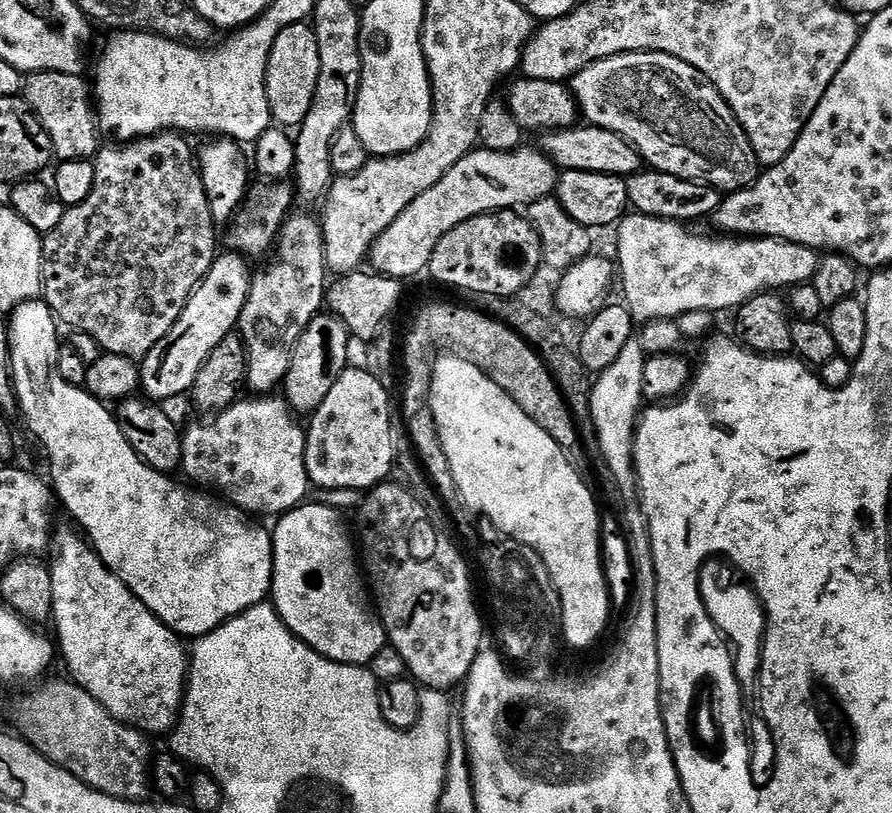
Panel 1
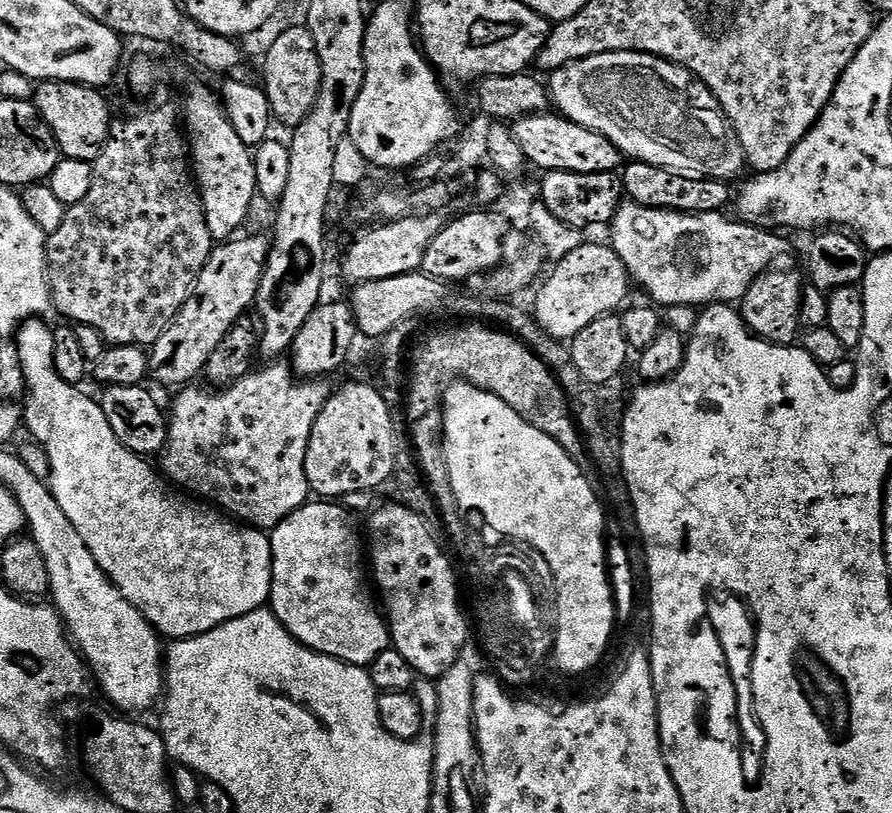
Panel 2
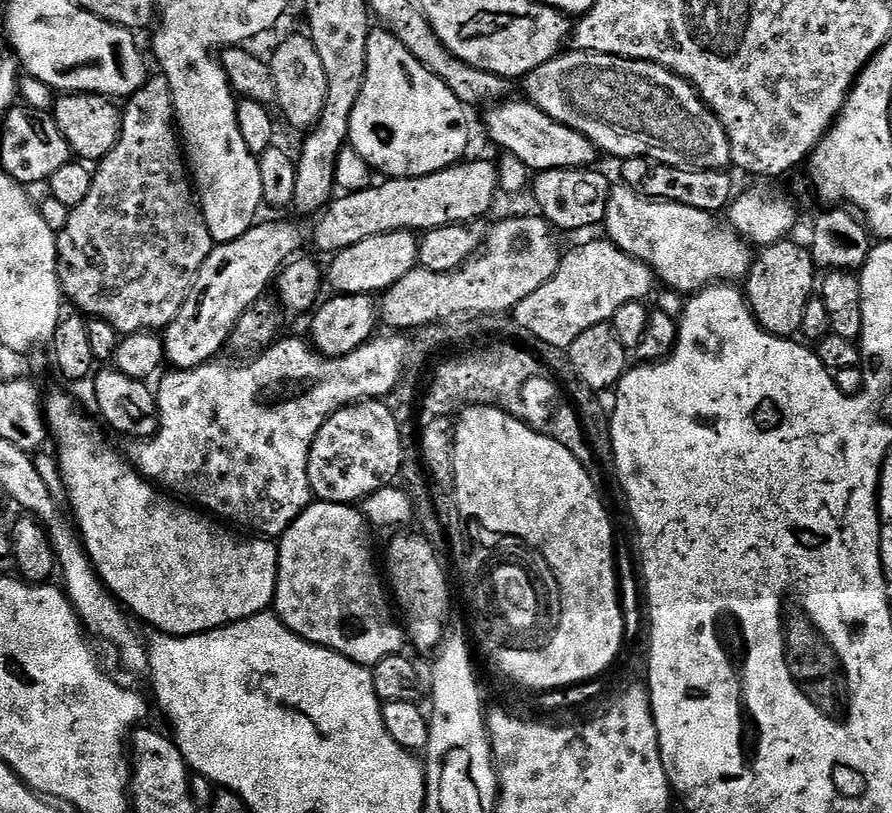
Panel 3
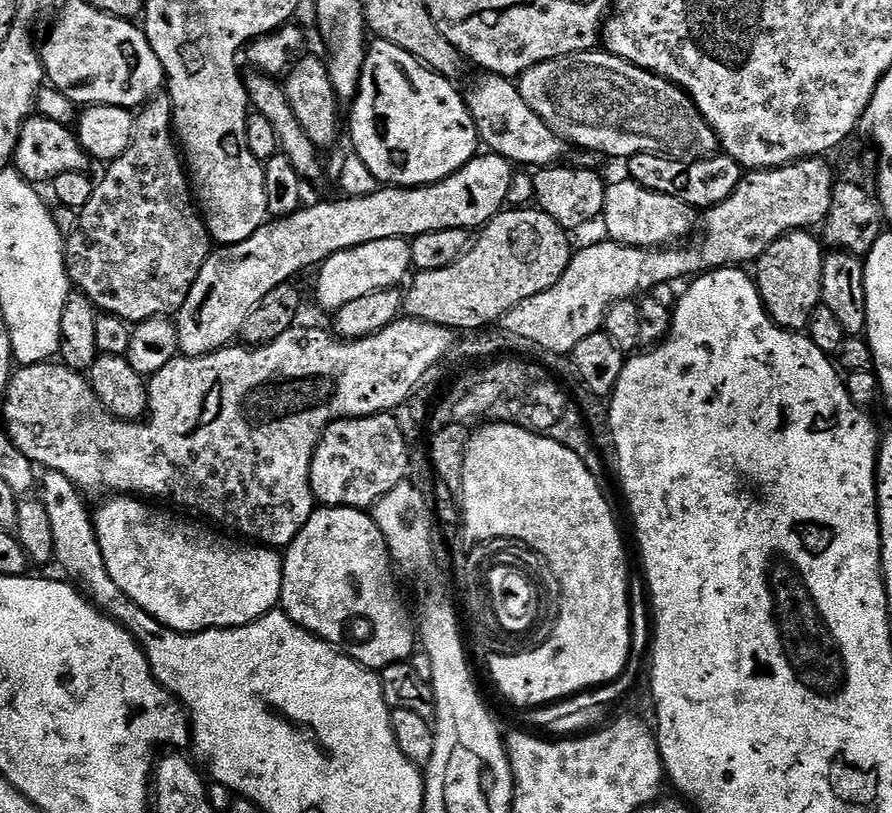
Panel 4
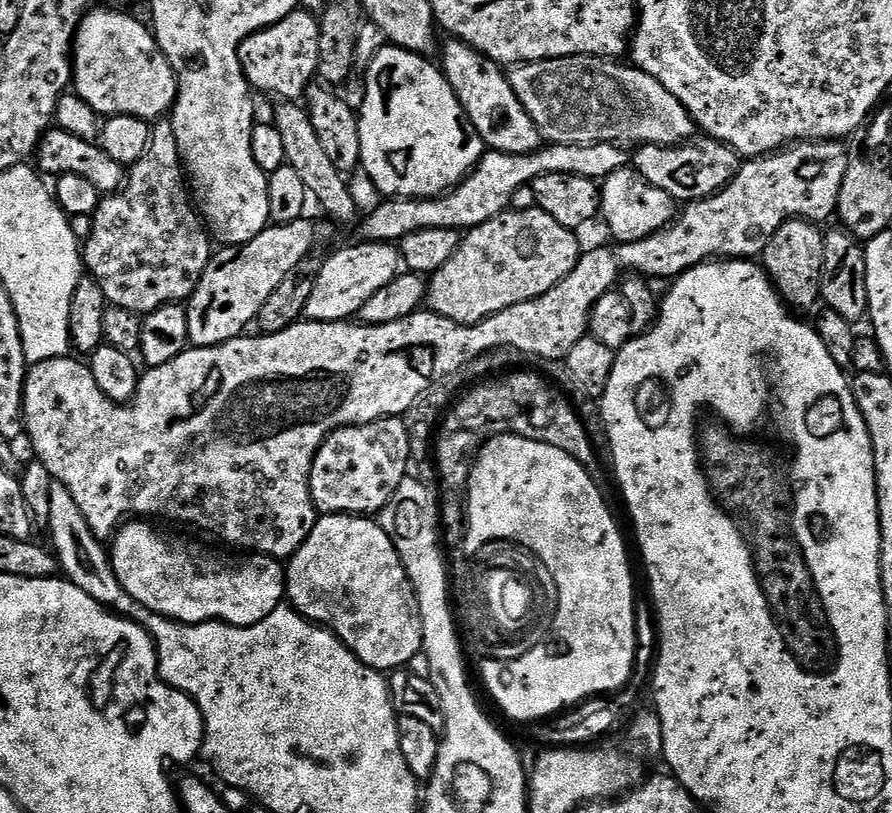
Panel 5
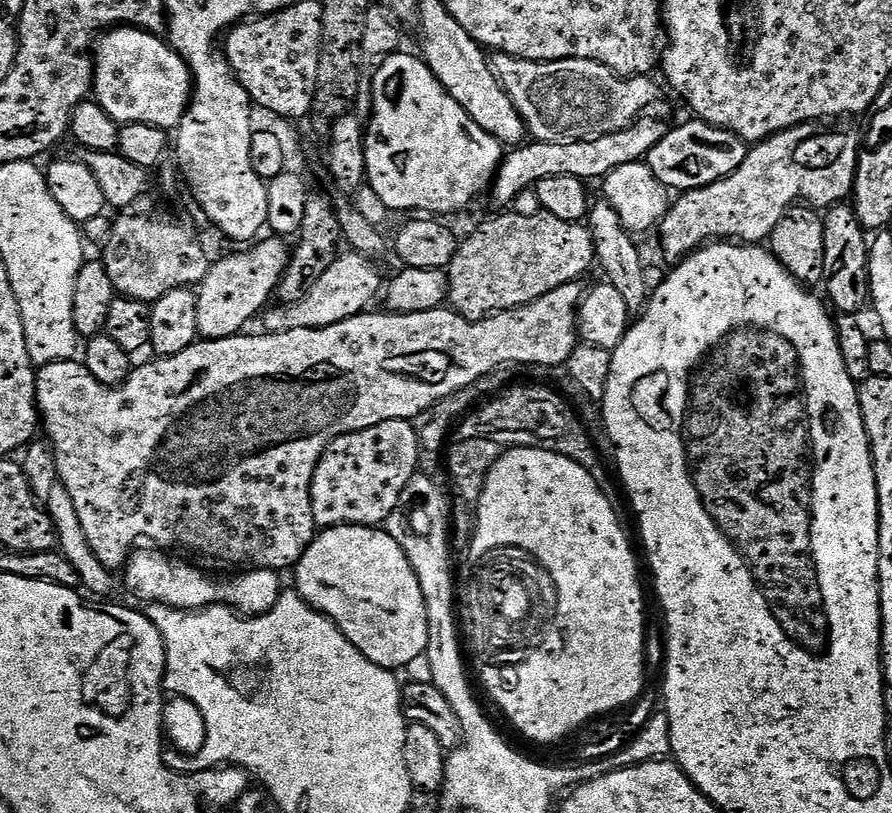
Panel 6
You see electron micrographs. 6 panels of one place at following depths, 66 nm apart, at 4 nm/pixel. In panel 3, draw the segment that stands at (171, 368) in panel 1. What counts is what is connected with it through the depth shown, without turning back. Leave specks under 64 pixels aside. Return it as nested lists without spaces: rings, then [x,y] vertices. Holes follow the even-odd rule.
[[[257,222],[242,238],[234,242],[226,242],[213,247],[206,258],[182,310],[178,310],[178,318],[163,329],[164,359],[173,369],[197,368],[209,363],[228,343],[228,335],[234,330],[238,318],[257,300],[269,291],[270,285],[280,275],[281,268],[297,255],[296,252],[304,244],[304,232],[296,224],[263,224]]]

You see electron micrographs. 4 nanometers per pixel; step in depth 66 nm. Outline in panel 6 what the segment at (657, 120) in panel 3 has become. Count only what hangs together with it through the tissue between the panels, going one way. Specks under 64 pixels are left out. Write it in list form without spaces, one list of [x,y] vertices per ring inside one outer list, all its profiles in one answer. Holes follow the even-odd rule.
[[[496,54],[491,57],[490,67],[493,74],[496,75],[496,81],[504,88],[504,92],[508,95],[510,102],[514,104],[521,119],[524,120],[524,127],[527,135],[533,141],[541,140],[542,142],[582,142],[583,140],[593,140],[594,138],[602,138],[606,133],[617,132],[618,130],[626,130],[635,120],[640,119],[649,111],[648,108],[656,100],[656,84],[652,78],[648,76],[618,76],[612,72],[604,64],[599,64],[593,60],[518,60],[514,56],[505,56]]]

